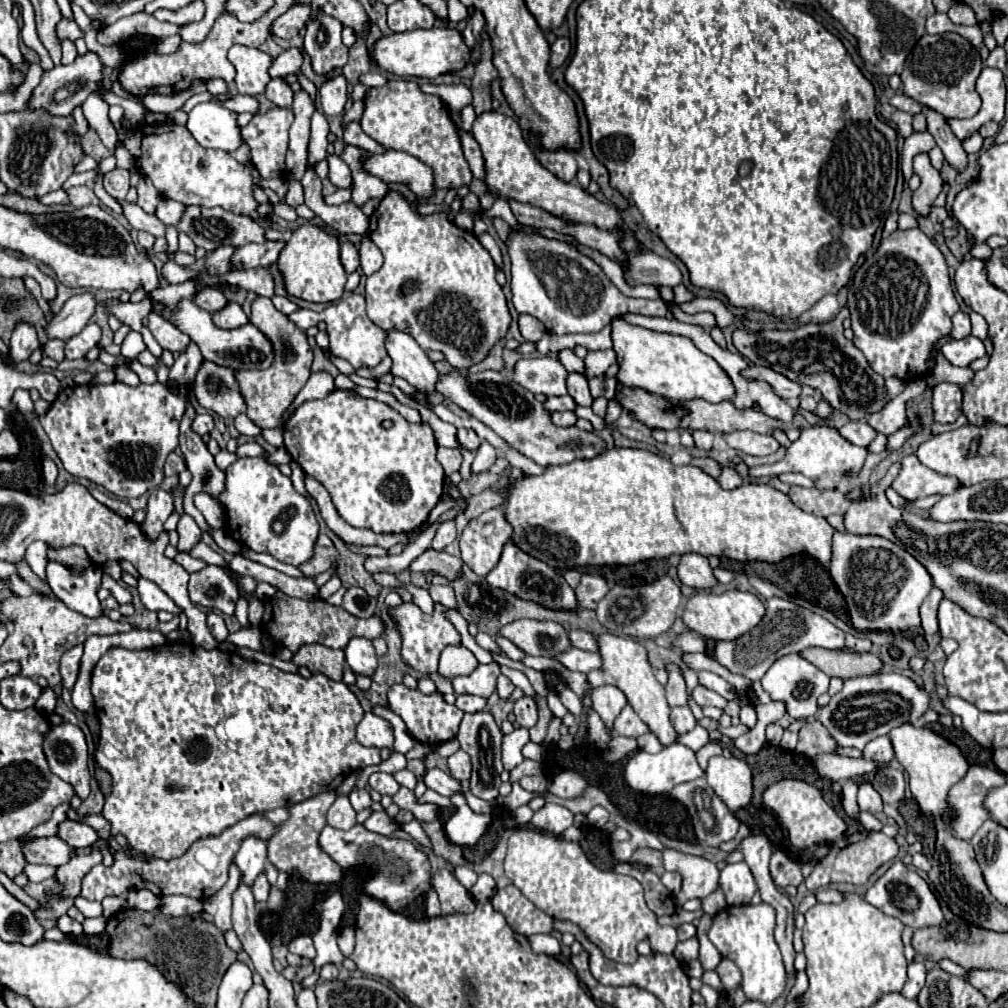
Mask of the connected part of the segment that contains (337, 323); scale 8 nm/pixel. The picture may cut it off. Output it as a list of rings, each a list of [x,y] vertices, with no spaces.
[[[350,293],[346,299],[330,303],[320,313],[322,313],[322,321],[328,325],[326,331],[328,331],[328,337],[330,337],[330,349],[332,349],[332,353],[336,357],[350,361],[356,369],[358,367],[376,367],[386,357],[386,349],[384,349],[386,331],[376,327],[368,319],[364,295]]]

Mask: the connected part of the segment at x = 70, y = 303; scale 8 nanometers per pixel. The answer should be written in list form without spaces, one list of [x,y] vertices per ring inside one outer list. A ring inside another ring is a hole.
[[[80,293],[66,301],[64,309],[54,315],[54,319],[46,325],[48,339],[70,339],[78,335],[88,319],[94,315],[98,301],[92,293]]]

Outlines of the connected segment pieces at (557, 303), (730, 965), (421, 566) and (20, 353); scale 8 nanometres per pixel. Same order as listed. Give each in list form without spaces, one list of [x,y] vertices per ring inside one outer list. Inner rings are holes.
[[[514,231],[506,245],[512,259],[512,303],[518,313],[536,317],[548,333],[596,333],[614,315],[628,311],[648,317],[664,317],[668,313],[662,299],[626,297],[592,259],[580,255],[566,243]]]
[[[723,958],[715,969],[718,973],[724,988],[730,992],[738,989],[741,985],[742,974],[736,964],[729,959]]]
[[[428,549],[424,551],[412,565],[410,571],[432,571],[440,577],[444,577],[446,581],[456,581],[460,577],[460,571],[464,567],[464,561],[456,555],[448,555],[446,551],[434,551]]]
[[[28,321],[16,323],[12,339],[10,339],[10,363],[26,361],[38,345],[40,345],[40,341],[38,341],[36,327]]]

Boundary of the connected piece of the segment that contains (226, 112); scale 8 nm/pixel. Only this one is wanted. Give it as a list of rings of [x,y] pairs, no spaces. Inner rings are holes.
[[[220,103],[196,105],[188,113],[186,127],[202,147],[236,151],[244,143],[244,139],[240,139],[238,113]]]

